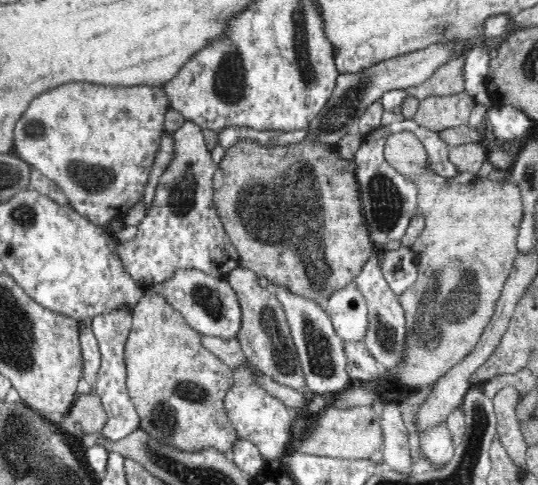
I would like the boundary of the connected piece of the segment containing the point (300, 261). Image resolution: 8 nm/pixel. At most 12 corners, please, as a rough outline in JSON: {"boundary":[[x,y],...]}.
{"boundary":[[240,137],[214,205],[240,265],[321,303],[371,241],[355,166]]}

